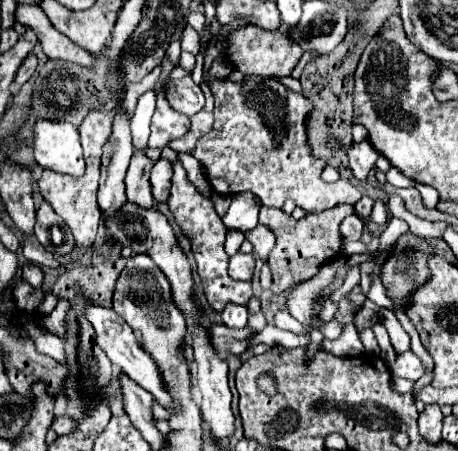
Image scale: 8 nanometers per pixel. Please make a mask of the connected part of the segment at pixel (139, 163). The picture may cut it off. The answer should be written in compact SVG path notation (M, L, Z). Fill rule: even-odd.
M136 150L128 172L126 172L126 196L140 206L152 206L154 198L150 192L150 170L154 160L146 156L146 150Z

